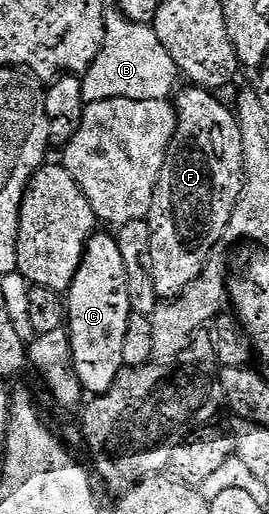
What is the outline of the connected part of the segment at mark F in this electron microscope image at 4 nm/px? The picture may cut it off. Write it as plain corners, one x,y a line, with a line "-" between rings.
187,87
175,94
176,130
164,166
154,191
152,209
147,215
150,231
150,268
157,298
171,299
179,296
188,284
198,278
203,267
213,256
212,248
225,240
236,201
244,186
244,152
242,131
236,122
235,112
219,101
215,92
203,87

